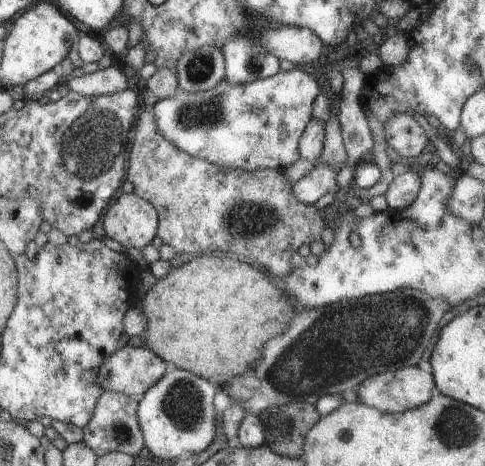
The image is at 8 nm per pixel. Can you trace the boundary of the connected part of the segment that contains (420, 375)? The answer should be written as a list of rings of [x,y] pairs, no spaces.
[[[402,367],[399,369],[388,370],[383,373],[376,373],[370,378],[363,380],[358,386],[356,391],[361,403],[367,407],[375,408],[381,413],[403,413],[423,404],[426,404],[433,396],[435,382],[433,374],[425,372],[416,367]]]

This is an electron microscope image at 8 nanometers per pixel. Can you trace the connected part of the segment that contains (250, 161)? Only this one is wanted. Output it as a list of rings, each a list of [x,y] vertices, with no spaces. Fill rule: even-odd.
[[[294,67],[292,70],[283,71],[280,70],[276,74],[269,76],[265,79],[255,80],[249,83],[231,83],[226,79],[222,79],[217,85],[214,85],[211,89],[194,92],[194,91],[182,91],[178,90],[171,97],[163,98],[162,100],[156,101],[151,107],[152,113],[155,116],[155,121],[159,130],[159,133],[172,145],[182,150],[183,153],[189,154],[190,156],[207,160],[212,164],[217,164],[225,169],[242,169],[245,171],[255,171],[256,169],[279,169],[285,170],[296,160],[301,158],[299,153],[299,140],[306,128],[306,125],[312,120],[314,109],[314,99],[320,94],[320,88],[316,80],[309,76],[308,73],[298,70]]]

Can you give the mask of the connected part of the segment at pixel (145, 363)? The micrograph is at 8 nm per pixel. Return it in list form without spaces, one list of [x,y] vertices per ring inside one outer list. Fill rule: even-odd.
[[[124,345],[100,365],[97,379],[106,391],[124,393],[142,400],[143,394],[154,386],[171,367],[153,350]]]

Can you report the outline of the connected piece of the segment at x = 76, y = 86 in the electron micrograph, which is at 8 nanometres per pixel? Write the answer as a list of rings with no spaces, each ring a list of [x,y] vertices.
[[[116,66],[79,77],[68,77],[66,83],[74,92],[84,96],[111,95],[128,89],[126,75]]]

